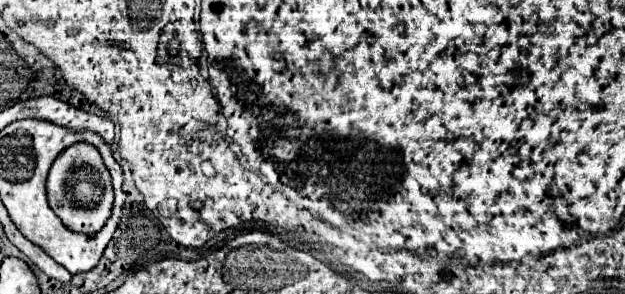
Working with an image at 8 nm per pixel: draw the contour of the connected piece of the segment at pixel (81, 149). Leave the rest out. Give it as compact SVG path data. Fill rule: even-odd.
M84 141L66 147L52 165L52 175L48 179L48 197L50 197L50 209L54 209L54 213L66 225L66 229L84 233L88 237L96 235L110 219L112 205L114 205L110 171L104 165L100 151L94 145L88 145ZM84 209L90 209L92 213L84 215L82 213Z

